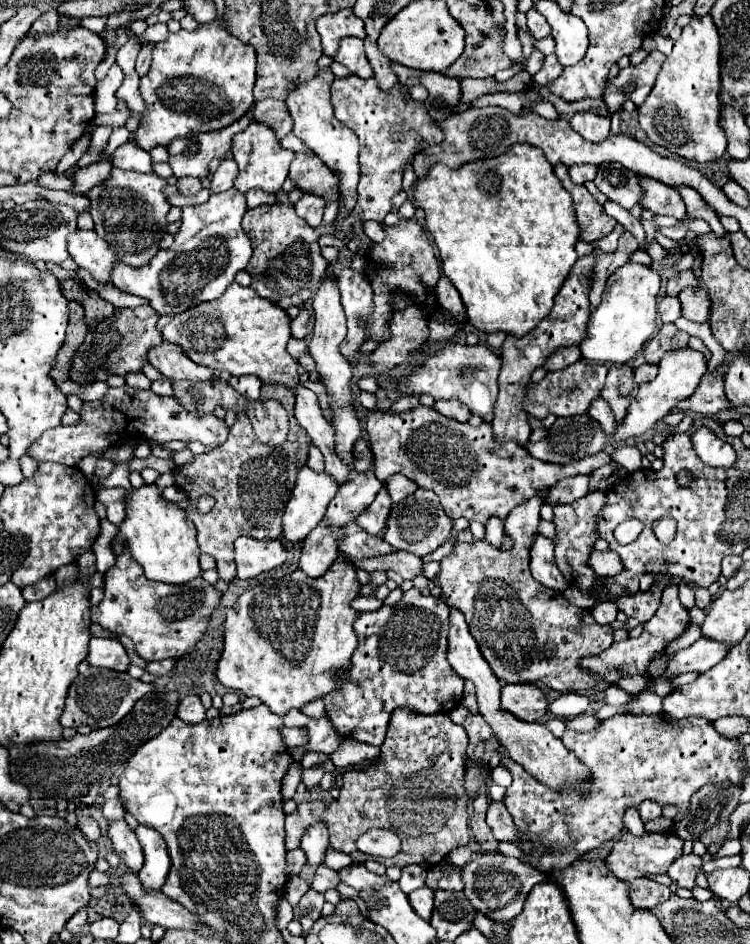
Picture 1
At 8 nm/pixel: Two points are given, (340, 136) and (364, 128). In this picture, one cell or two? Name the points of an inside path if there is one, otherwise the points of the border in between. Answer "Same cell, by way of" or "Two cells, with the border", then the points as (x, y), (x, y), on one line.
Two cells, with the border (333, 82), (330, 88), (330, 100), (335, 117), (343, 125), (352, 129), (358, 137), (360, 175), (357, 188)

